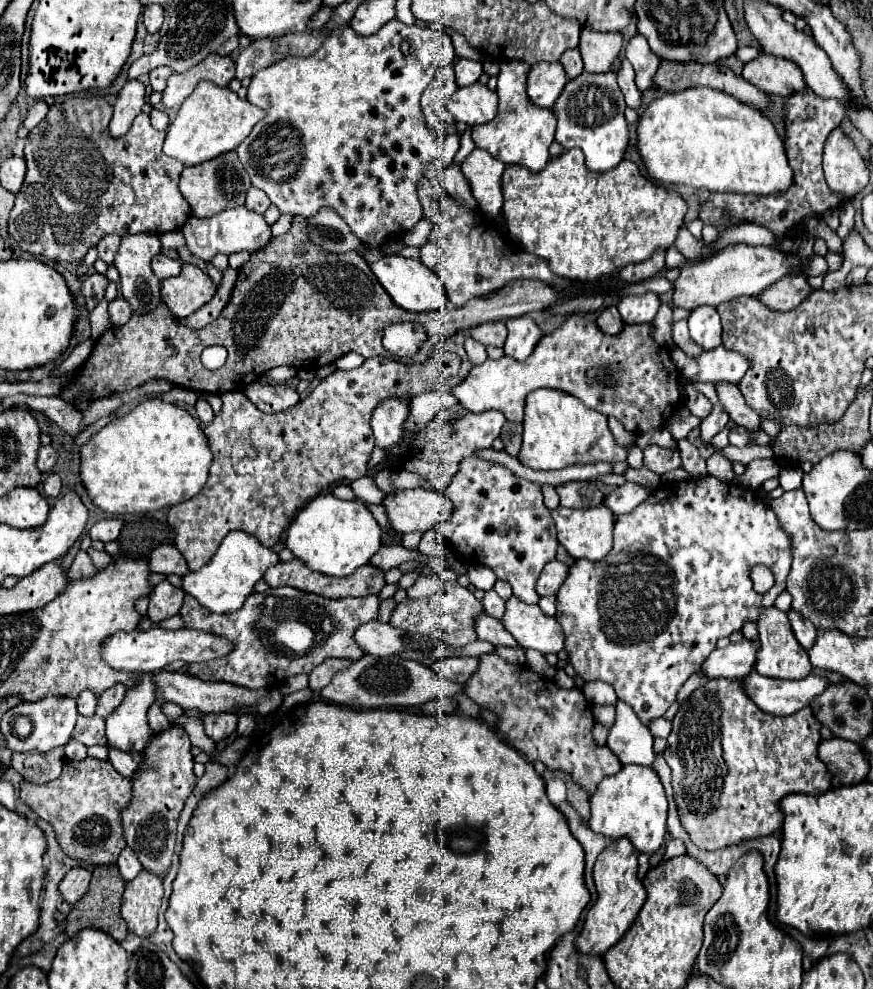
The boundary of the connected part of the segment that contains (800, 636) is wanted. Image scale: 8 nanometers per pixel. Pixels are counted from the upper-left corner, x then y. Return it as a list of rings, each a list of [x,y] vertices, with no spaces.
[[[788,611],[788,619],[790,619],[790,625],[792,625],[792,631],[796,635],[796,639],[800,641],[800,645],[810,651],[810,645],[814,645],[814,635],[816,635],[816,627],[808,621],[808,619],[802,619],[802,615],[798,615],[796,611]]]

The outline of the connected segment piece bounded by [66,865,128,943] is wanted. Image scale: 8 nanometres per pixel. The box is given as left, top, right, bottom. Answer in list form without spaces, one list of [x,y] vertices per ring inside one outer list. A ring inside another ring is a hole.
[[[96,865],[92,871],[92,883],[90,883],[88,893],[84,895],[82,901],[72,905],[72,911],[66,917],[66,935],[74,937],[78,931],[82,931],[86,927],[96,927],[96,929],[102,929],[108,935],[112,935],[118,943],[122,943],[128,933],[128,927],[124,923],[124,919],[120,917],[120,901],[122,901],[124,885],[126,885],[126,881],[120,877],[120,871],[116,865]]]

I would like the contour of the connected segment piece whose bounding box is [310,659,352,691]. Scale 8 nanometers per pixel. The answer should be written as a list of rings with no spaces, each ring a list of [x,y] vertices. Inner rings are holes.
[[[326,659],[318,667],[314,667],[314,671],[310,673],[310,689],[312,691],[322,691],[332,681],[332,677],[338,671],[346,669],[350,663],[352,661],[348,661],[348,659]]]

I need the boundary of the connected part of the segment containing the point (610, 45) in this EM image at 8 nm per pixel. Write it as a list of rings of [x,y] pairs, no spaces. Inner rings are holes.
[[[582,31],[578,49],[582,51],[584,69],[588,73],[606,73],[622,49],[622,35]]]

